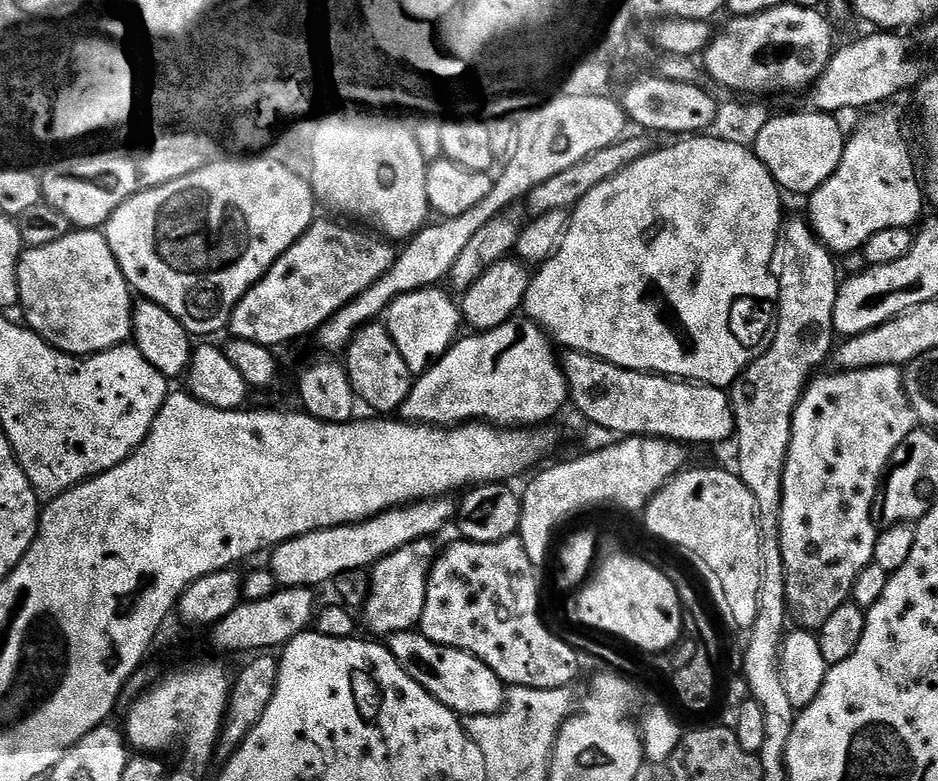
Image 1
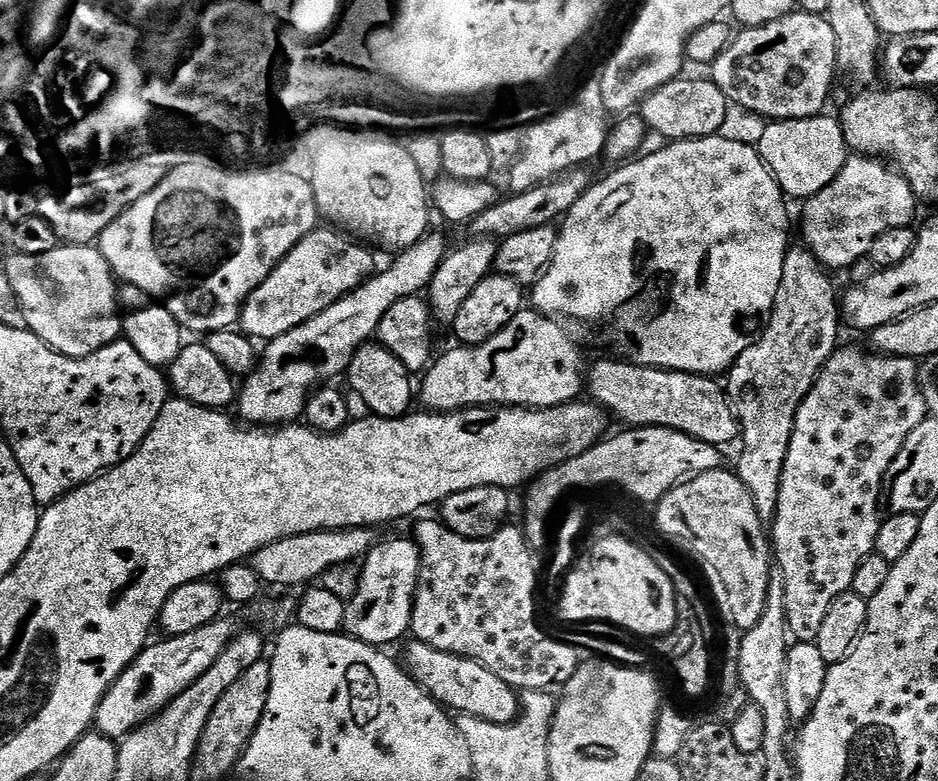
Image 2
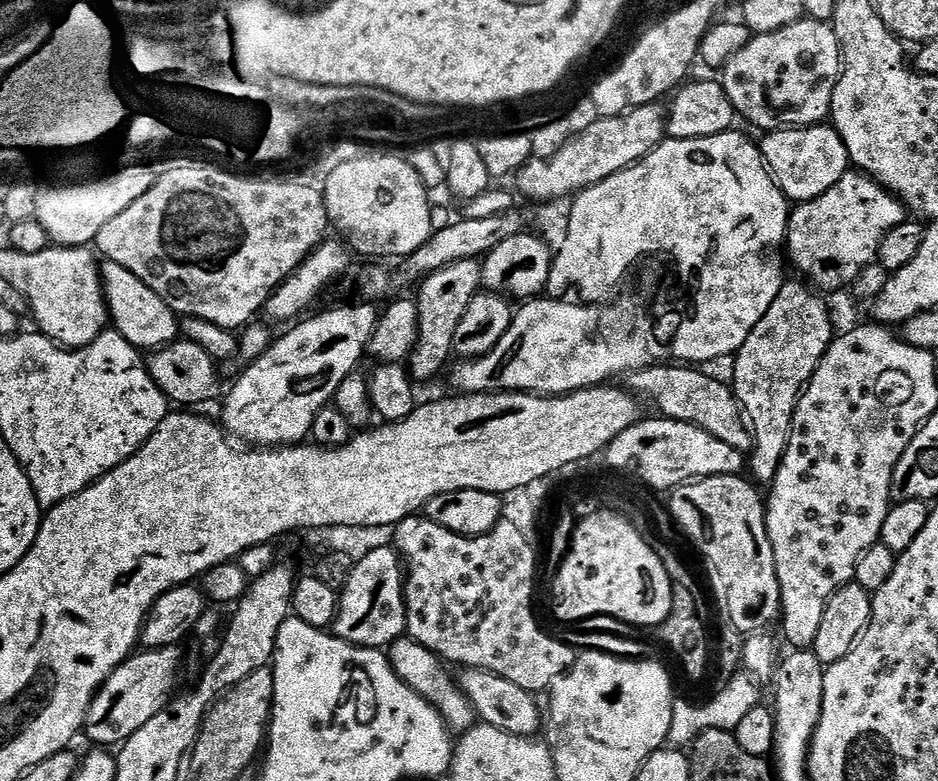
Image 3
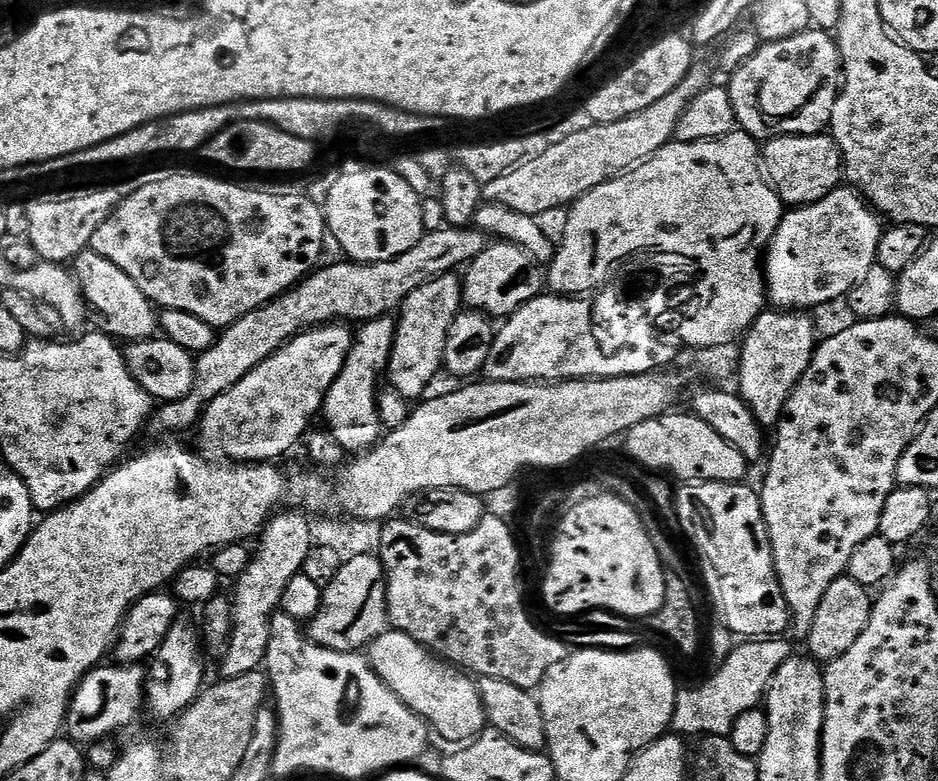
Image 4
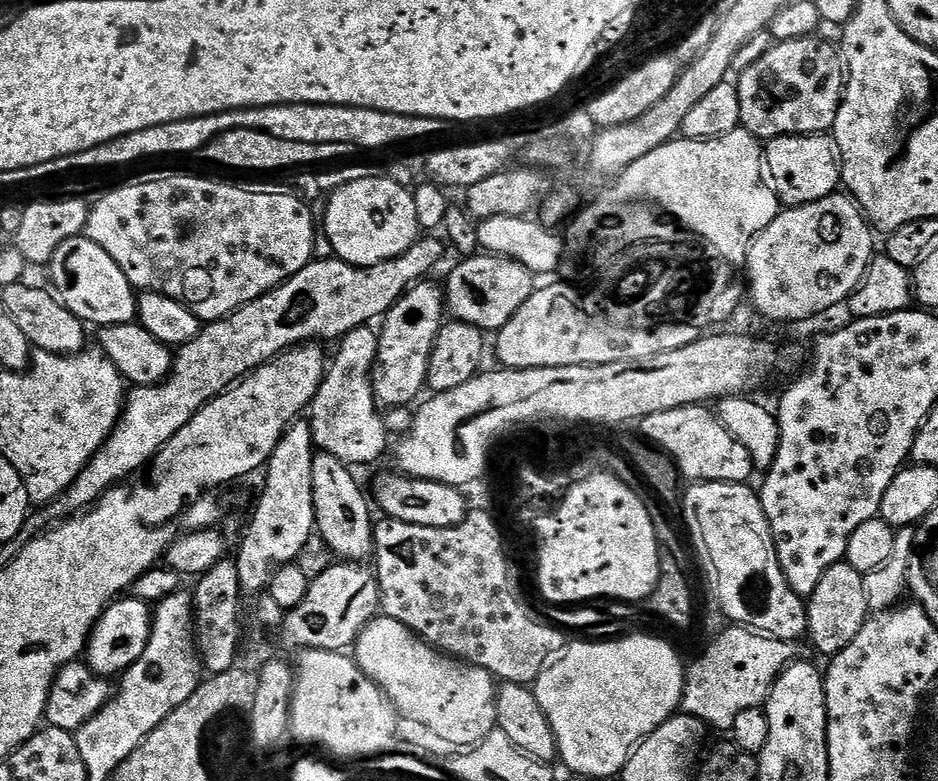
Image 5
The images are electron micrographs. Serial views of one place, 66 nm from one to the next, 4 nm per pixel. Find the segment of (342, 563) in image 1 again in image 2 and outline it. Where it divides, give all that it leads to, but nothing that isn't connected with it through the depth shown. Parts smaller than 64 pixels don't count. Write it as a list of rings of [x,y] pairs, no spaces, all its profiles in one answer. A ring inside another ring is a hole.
[[[367,528],[298,534],[282,538],[278,542],[270,542],[270,546],[262,546],[262,550],[258,550],[250,558],[250,563],[254,570],[258,570],[258,578],[265,585],[281,584],[284,588],[296,588],[299,584],[308,586],[319,581],[326,574],[326,570],[330,570],[330,566],[338,566],[342,562],[356,562],[367,556],[374,547],[372,534]]]

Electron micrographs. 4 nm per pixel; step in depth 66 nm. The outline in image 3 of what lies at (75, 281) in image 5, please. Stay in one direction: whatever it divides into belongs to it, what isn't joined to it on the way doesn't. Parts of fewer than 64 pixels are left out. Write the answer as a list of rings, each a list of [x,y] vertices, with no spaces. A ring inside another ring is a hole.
[[[104,260],[100,264],[100,280],[104,283],[104,300],[108,303],[111,327],[120,332],[122,338],[141,350],[163,348],[177,339],[176,313],[162,298],[158,298],[158,294],[154,294],[154,290],[150,290],[150,286],[146,286],[146,282],[142,282],[142,278],[130,274],[130,270],[118,266],[118,262]]]

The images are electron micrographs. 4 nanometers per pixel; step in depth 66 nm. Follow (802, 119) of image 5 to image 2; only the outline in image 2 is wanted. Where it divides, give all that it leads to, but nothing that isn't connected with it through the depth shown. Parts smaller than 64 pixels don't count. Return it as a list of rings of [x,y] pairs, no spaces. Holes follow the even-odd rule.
[[[797,10],[786,14],[786,18],[778,18],[776,22],[766,22],[766,26],[741,27],[710,65],[710,78],[735,107],[737,104],[756,116],[765,116],[765,121],[801,120],[821,115],[827,109],[824,107],[828,104],[828,95],[836,80],[836,64],[836,35],[827,15],[815,16]]]

